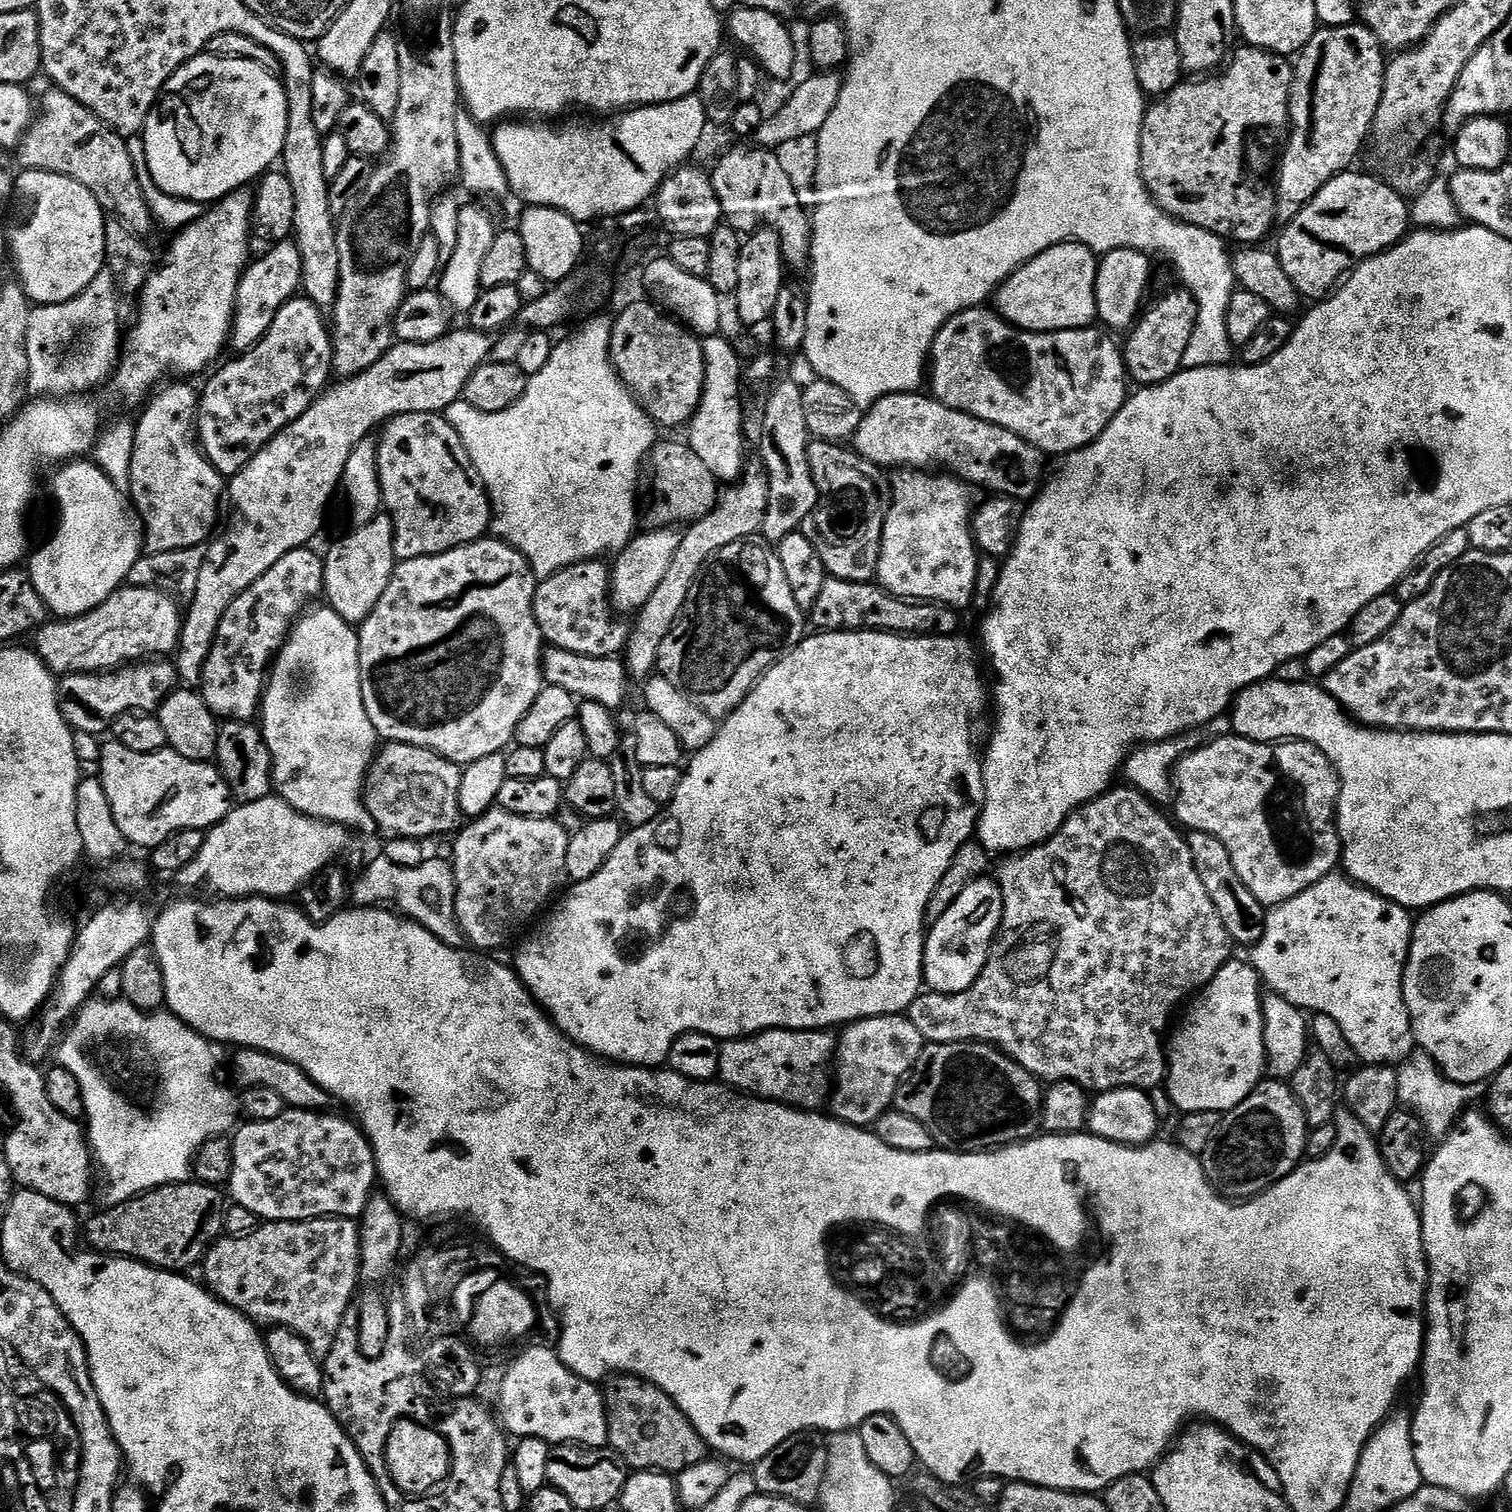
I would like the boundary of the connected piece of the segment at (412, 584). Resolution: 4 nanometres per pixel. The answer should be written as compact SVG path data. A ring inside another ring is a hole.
M500 538L476 540L472 544L463 544L437 556L399 561L392 571L390 586L386 586L386 594L382 594L378 606L374 606L372 613L358 628L362 698L377 737L394 744L413 744L419 748L429 748L431 752L437 752L442 758L461 766L478 762L478 758L487 758L495 752L504 752L515 741L518 722L526 718L526 710L534 706L534 698L538 698L546 683L542 667L546 641L536 621L537 583L538 577L532 571L532 561L523 556L515 546Z

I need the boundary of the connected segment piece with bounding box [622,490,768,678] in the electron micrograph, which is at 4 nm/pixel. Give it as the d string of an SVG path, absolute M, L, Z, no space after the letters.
M767 491L760 492L728 492L719 497L716 508L706 518L697 520L689 536L685 535L680 541L680 546L674 554L674 562L670 564L670 570L666 572L666 578L658 585L658 590L650 594L647 602L640 607L635 617L628 636L628 647L624 649L622 656L626 661L629 673L636 672L643 678L648 678L657 671L656 659L662 642L666 642L666 634L676 625L688 596L696 587L696 581L705 571L706 565L726 546L730 546L739 540L755 537L761 531L767 514Z

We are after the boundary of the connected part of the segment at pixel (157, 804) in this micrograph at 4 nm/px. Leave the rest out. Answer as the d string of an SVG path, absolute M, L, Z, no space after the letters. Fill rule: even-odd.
M108 742L100 749L98 767L98 779L106 790L106 798L110 798L110 810L114 810L114 822L118 822L118 830L122 830L129 845L136 847L137 844L145 850L158 847L166 842L166 838L182 830L212 828L224 821L234 807L230 786L219 767L212 762L182 758L182 754L171 750L138 754L134 750L126 750L126 746Z

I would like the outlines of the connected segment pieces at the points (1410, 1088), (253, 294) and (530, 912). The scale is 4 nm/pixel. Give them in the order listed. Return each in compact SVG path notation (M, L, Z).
M1421 1048L1413 1049L1397 1065L1399 1103L1416 1113L1424 1124L1427 1135L1434 1140L1441 1140L1455 1127L1463 1115L1466 1102L1483 1095L1481 1084L1455 1083L1441 1071L1435 1060Z
M288 238L273 243L271 247L257 264L256 261L249 263L240 279L240 294L236 298L236 314L230 337L231 347L236 347L240 354L251 352L263 340L278 310L282 310L284 303L301 291L304 283L304 262L300 247Z
M497 806L459 829L450 855L456 920L465 941L473 949L492 954L495 948L506 947L516 932L522 931L544 907L547 909L553 903L552 895L565 887L570 832L558 821L526 818Z

